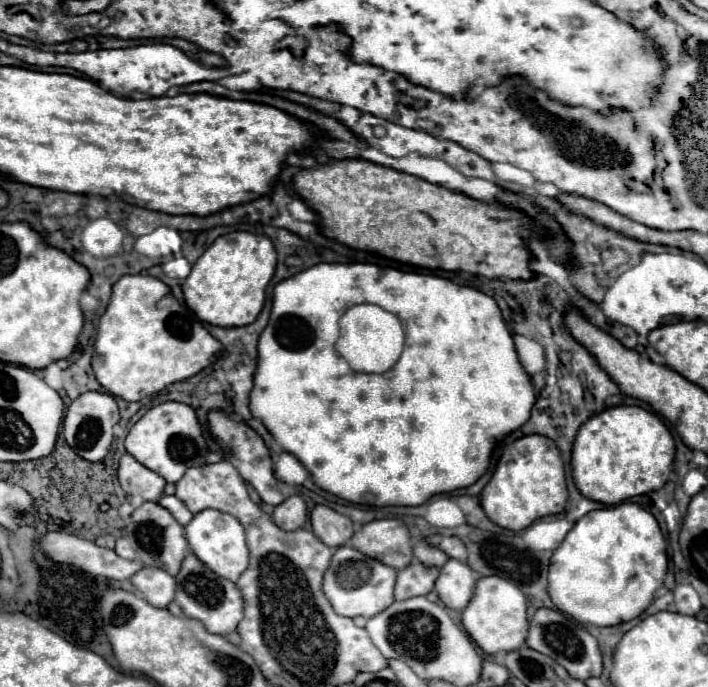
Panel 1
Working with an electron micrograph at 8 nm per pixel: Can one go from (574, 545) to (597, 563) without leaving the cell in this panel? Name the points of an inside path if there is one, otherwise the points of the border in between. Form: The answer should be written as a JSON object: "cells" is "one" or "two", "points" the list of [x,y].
{"cells":"one","points":[[587,557]]}

